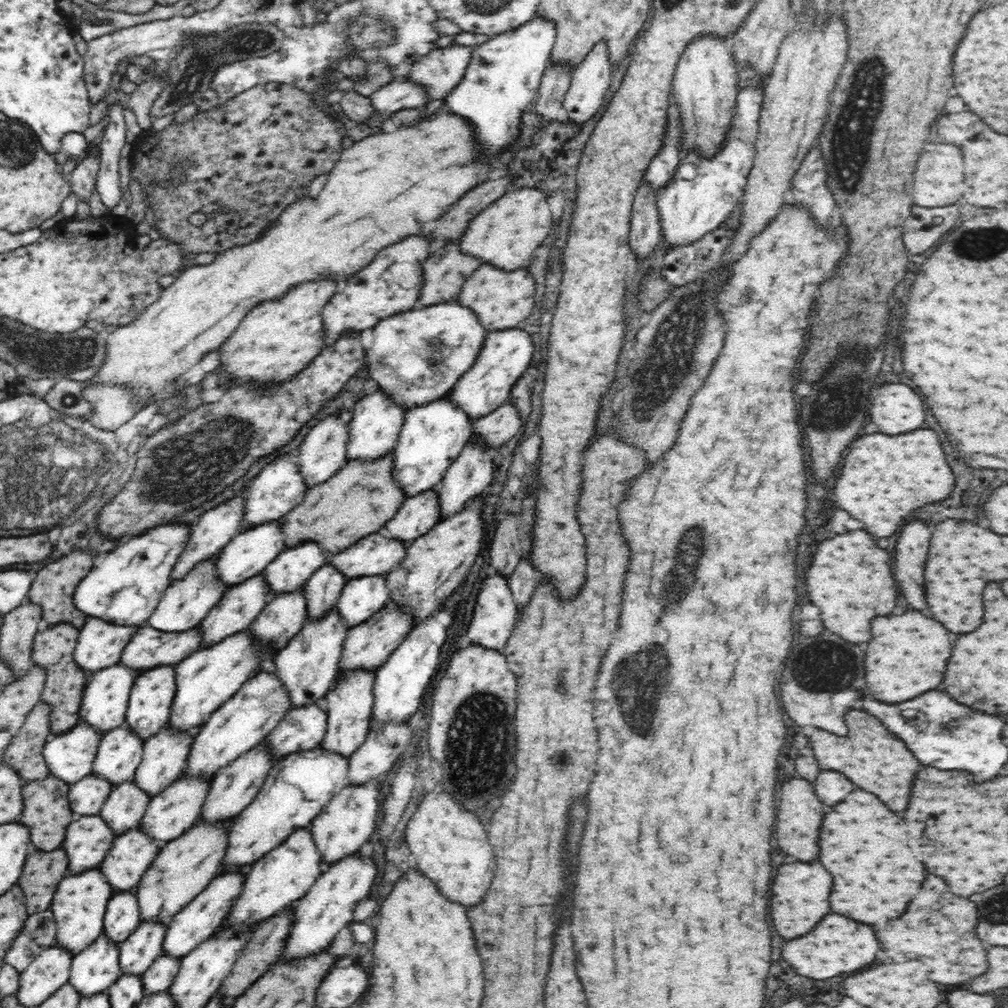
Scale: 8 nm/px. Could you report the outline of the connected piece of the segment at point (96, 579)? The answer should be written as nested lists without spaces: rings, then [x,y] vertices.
[[[170,522],[146,530],[146,534],[123,539],[111,551],[96,555],[90,572],[76,585],[74,606],[83,615],[118,626],[146,624],[164,590],[171,584],[170,573],[186,548],[190,533],[186,523]]]

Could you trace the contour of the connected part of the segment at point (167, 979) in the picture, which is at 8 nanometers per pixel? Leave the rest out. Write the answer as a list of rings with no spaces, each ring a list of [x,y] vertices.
[[[164,954],[154,960],[148,970],[141,974],[145,994],[167,991],[178,974],[180,963],[180,958],[172,958]]]

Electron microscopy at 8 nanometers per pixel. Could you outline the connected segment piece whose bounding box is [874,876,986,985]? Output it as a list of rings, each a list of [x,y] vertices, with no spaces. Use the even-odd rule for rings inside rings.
[[[928,876],[898,920],[874,926],[874,932],[878,940],[886,946],[886,950],[894,952],[894,956],[896,952],[912,952],[914,956],[922,956],[922,964],[926,964],[930,980],[943,985],[958,984],[958,980],[972,980],[986,972],[986,950],[976,938],[976,904],[968,898],[954,896],[948,890],[950,888],[944,884],[942,878]],[[934,908],[938,908],[940,912]]]

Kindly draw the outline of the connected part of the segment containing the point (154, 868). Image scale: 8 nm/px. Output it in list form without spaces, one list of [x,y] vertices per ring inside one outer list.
[[[234,818],[224,822],[197,821],[176,840],[161,846],[153,863],[145,870],[137,888],[136,898],[143,922],[167,922],[192,902],[213,878],[221,874],[226,854],[229,828]]]

